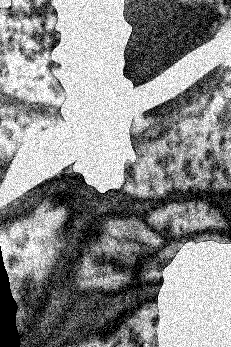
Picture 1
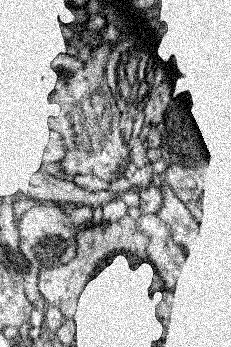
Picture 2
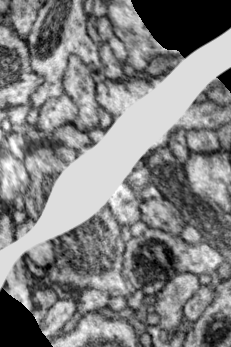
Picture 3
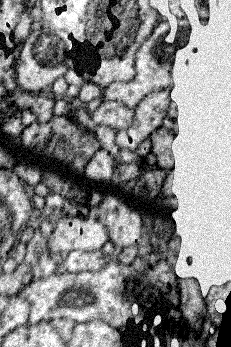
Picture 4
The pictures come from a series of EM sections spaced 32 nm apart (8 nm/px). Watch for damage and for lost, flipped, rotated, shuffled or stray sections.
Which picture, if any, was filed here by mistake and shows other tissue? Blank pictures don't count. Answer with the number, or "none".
1

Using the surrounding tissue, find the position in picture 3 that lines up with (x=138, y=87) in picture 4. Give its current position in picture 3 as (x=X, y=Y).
(x=52, y=80)

